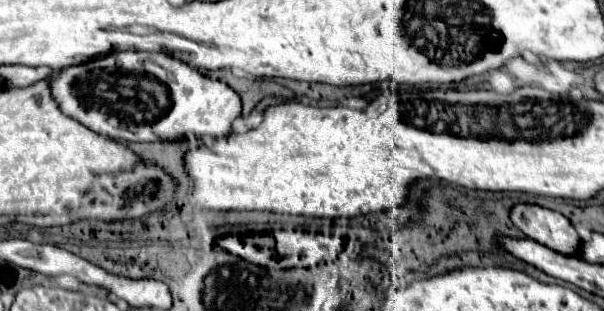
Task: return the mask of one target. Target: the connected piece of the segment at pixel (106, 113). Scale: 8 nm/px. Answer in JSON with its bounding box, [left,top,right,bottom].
[52,51,242,143]

